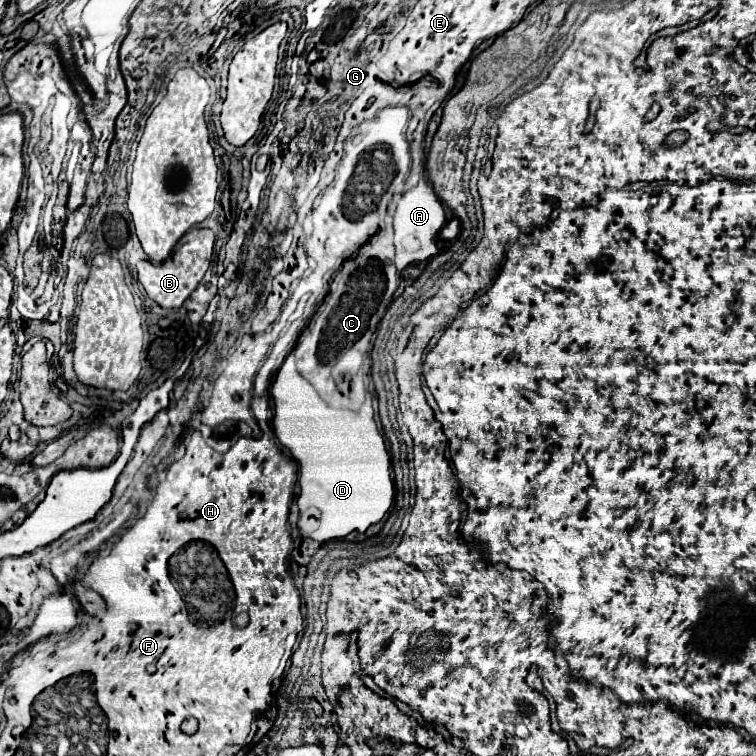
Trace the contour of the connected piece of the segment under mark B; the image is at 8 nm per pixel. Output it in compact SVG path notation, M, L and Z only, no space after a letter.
M194 227L178 239L178 243L174 245L174 249L166 261L162 261L162 263L152 263L148 259L138 261L136 263L138 281L146 289L148 297L166 309L178 309L186 301L186 297L196 289L196 285L202 281L202 277L210 265L210 259L212 259L214 239L216 237L214 237L212 229Z

